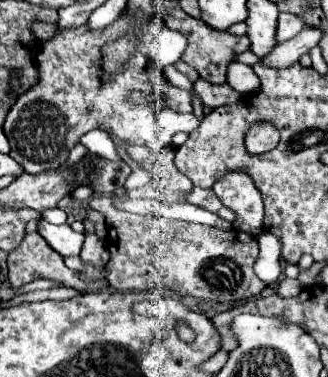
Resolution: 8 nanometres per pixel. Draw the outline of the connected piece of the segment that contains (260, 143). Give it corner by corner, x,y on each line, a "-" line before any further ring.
261,121
249,127
245,133
245,145
249,153
265,153
271,151
279,143
279,129
269,121

